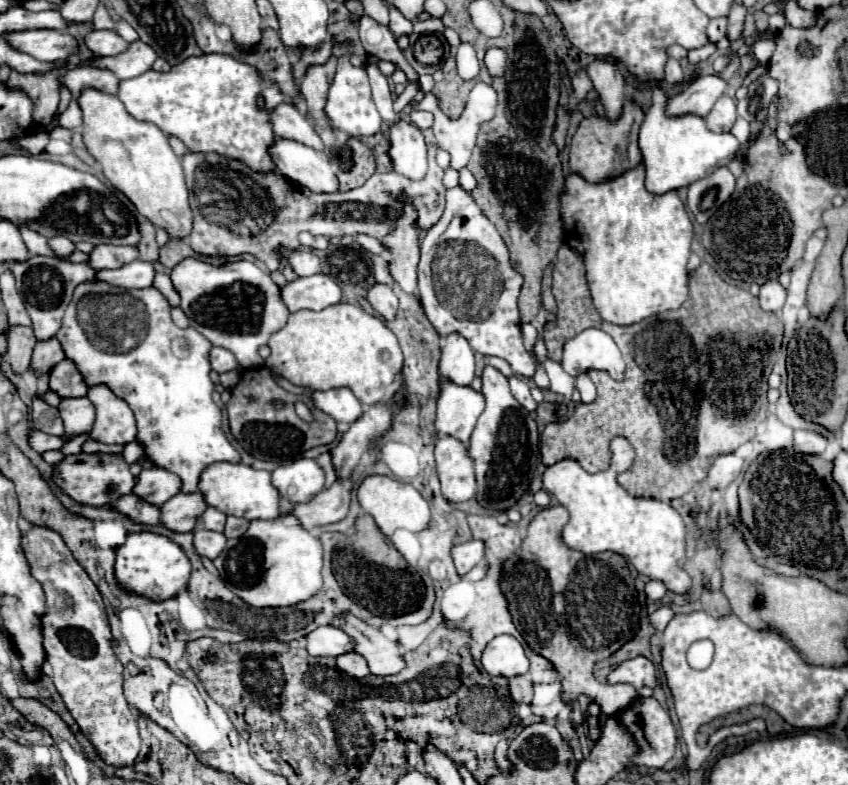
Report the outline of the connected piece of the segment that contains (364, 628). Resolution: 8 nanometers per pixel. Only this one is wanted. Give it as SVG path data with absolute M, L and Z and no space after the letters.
M345 612L345 616L341 616L341 620L343 620L343 624L339 628L345 634L349 634L349 638L355 644L353 650L367 660L371 674L389 676L389 674L401 672L405 668L405 662L397 650L397 646L391 640L387 640L379 628L365 624L357 616L349 616L349 612Z

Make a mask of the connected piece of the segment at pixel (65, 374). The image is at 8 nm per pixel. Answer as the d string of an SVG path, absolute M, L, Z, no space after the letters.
M61 360L49 372L49 390L53 390L59 398L87 396L87 384L71 360Z

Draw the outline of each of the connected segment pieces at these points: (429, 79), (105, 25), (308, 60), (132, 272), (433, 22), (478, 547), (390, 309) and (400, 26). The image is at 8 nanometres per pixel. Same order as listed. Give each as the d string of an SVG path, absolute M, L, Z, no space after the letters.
M424 74L419 76L419 82L420 82L421 88L419 92L417 92L416 96L410 101L409 104L419 103L424 98L426 93L430 92L433 89L433 86L435 84L435 81L433 78L435 80L439 79L435 77L434 74L433 74L433 77L432 75L429 75L429 74Z
M99 4L97 12L95 12L95 16L93 16L93 26L95 26L97 30L113 30L113 28L115 28L115 22L109 18L107 8L105 8L103 4Z
M329 36L329 40L325 44L319 46L319 50L305 50L303 56L297 60L297 64L293 66L293 72L295 72L295 78L301 78L309 66L313 64L325 64L331 54L333 54L333 36Z
M135 260L133 264L125 264L115 270L99 270L95 280L121 288L149 288L153 284L153 276L155 276L153 264Z
M431 18L431 20L427 20L427 22L417 22L415 26L417 26L415 32L419 32L419 34L423 34L423 32L443 34L443 30L445 30L445 24L441 22L441 18Z
M469 540L469 542L457 544L451 548L451 558L457 568L457 574L467 574L473 566L477 566L483 560L483 542Z
M375 284L369 292L367 292L367 300L373 306L375 312L379 312L385 320L393 320L399 308L399 300L395 296L395 292L385 286L385 284Z
M391 8L391 22L389 22L389 30L393 34L393 38L397 40L399 36L411 36L413 34L413 24L397 10L397 8Z

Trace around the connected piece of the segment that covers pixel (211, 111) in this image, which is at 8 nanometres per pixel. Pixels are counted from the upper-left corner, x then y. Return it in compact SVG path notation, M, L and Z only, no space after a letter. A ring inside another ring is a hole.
M203 54L199 58L183 60L181 64L173 66L169 72L147 70L141 76L121 80L121 88L119 88L117 96L125 104L127 112L133 118L151 122L157 128L161 128L165 134L173 134L173 136L181 138L191 152L225 154L229 158L237 158L241 162L245 162L251 170L257 170L257 172L267 172L267 170L275 168L271 154L269 154L269 146L275 142L275 134L269 124L269 114L281 102L289 102L289 98L279 90L277 82L265 82L263 76L255 68L251 68L231 56ZM259 94L265 98L265 108L257 108Z

